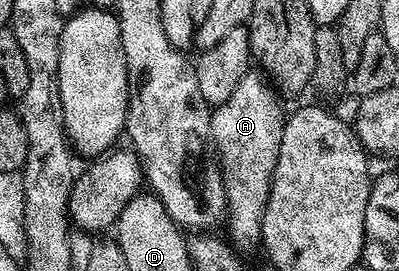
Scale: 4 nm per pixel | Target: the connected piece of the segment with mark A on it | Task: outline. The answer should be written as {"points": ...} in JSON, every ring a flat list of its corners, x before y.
{"points":[[253,68,239,80,239,88,231,92,231,100,216,107,211,114,212,145,221,153,219,166,225,179,227,226,237,234,257,236,261,233,261,217,265,215,287,117,277,103,276,93,270,79,260,69]]}

